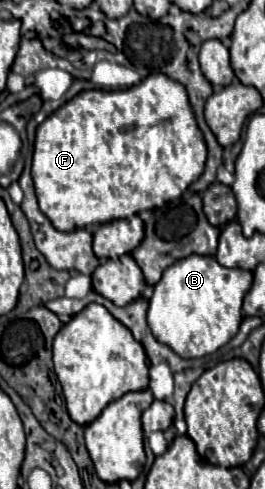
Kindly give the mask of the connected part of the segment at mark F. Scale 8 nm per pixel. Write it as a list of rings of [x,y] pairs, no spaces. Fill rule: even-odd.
[[[153,73],[129,89],[83,91],[49,115],[37,127],[31,175],[41,213],[57,231],[73,231],[121,217],[133,217],[139,211],[161,207],[177,199],[201,177],[205,159],[207,147],[185,87],[163,73]]]

